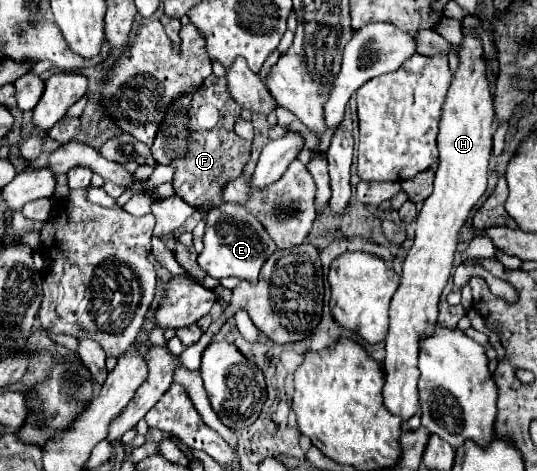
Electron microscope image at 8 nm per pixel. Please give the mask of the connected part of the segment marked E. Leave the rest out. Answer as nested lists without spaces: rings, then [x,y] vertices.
[[[223,202],[221,206],[207,210],[207,228],[203,234],[203,252],[197,258],[197,264],[211,276],[211,278],[227,278],[235,276],[241,280],[255,282],[263,262],[277,250],[275,242],[267,236],[267,230],[259,220],[247,212],[241,204]]]

